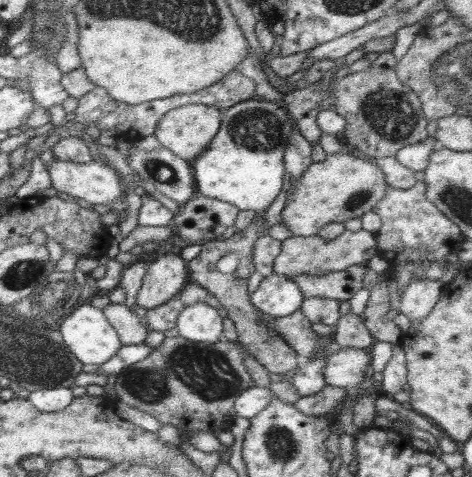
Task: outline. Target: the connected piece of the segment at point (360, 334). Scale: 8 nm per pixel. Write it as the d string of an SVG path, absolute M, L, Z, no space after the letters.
M352 311L341 315L335 327L332 338L340 347L351 347L358 350L370 350L373 347L374 338L364 327L362 319Z

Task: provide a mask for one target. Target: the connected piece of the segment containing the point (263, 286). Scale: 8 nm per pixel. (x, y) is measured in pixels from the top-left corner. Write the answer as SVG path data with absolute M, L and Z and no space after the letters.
M272 274L252 292L252 305L271 317L285 317L300 309L305 296L291 278Z

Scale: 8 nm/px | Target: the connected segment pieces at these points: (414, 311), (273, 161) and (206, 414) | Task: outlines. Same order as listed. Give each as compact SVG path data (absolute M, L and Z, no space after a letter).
M439 280L410 283L401 294L400 312L410 321L426 318L436 306L442 287L443 284Z
M250 98L223 110L216 136L212 138L208 148L192 161L197 194L228 202L240 211L264 213L282 193L284 174L287 171L284 166L284 152L290 144L290 136L294 130L297 130L297 126L282 103Z
M178 335L176 338L165 338L159 348L151 350L150 355L121 370L114 388L118 400L154 416L161 426L174 426L182 440L188 442L194 432L206 432L216 437L218 432L231 430L236 417L234 402L244 390L253 386L254 379L244 366L244 352L239 349L239 344L224 339L214 344L192 342Z

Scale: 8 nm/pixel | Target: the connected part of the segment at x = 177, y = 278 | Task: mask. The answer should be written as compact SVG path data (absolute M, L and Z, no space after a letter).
M166 254L148 266L136 306L150 310L178 296L188 284L187 264L180 255Z

